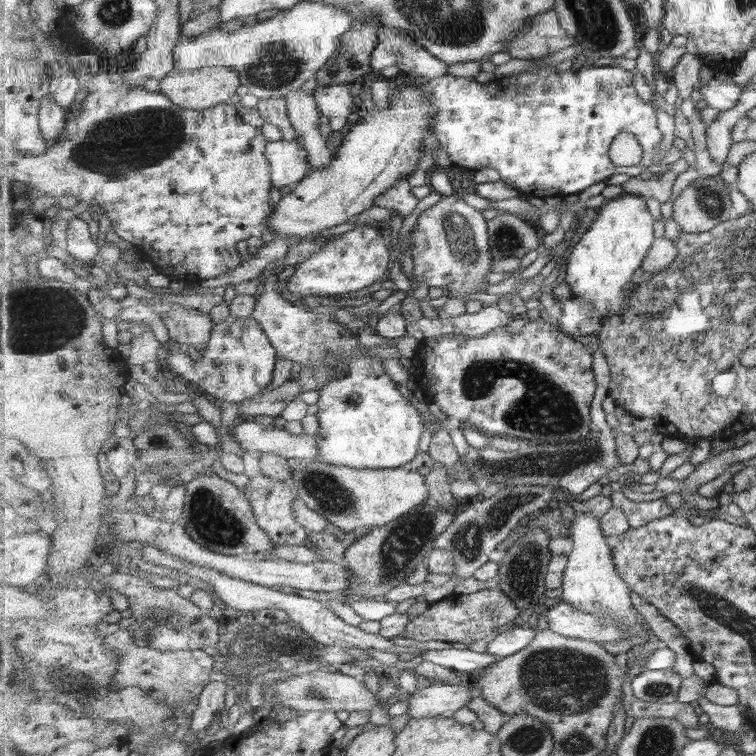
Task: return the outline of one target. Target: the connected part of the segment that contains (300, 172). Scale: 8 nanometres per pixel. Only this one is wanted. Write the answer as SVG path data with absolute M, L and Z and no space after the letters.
M294 141L269 143L266 156L272 165L272 183L277 189L283 186L293 189L307 176L307 168L313 170L307 148Z

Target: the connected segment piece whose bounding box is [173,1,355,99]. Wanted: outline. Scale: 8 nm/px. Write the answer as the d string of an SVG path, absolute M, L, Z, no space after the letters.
M302 1L253 26L241 26L235 31L217 28L199 36L182 35L173 52L175 69L225 66L240 73L242 84L255 97L285 97L287 93L303 88L303 84L333 58L339 51L341 38L353 28L354 21L349 9Z

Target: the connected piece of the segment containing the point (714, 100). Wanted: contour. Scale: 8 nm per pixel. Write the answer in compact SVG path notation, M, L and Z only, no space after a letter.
M716 75L711 81L700 82L701 99L719 111L731 110L741 99L743 87Z

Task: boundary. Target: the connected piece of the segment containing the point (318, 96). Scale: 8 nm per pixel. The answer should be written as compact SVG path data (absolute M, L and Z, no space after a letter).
M351 84L319 85L319 89L315 90L313 95L323 116L347 118L351 114L351 106L353 106Z

